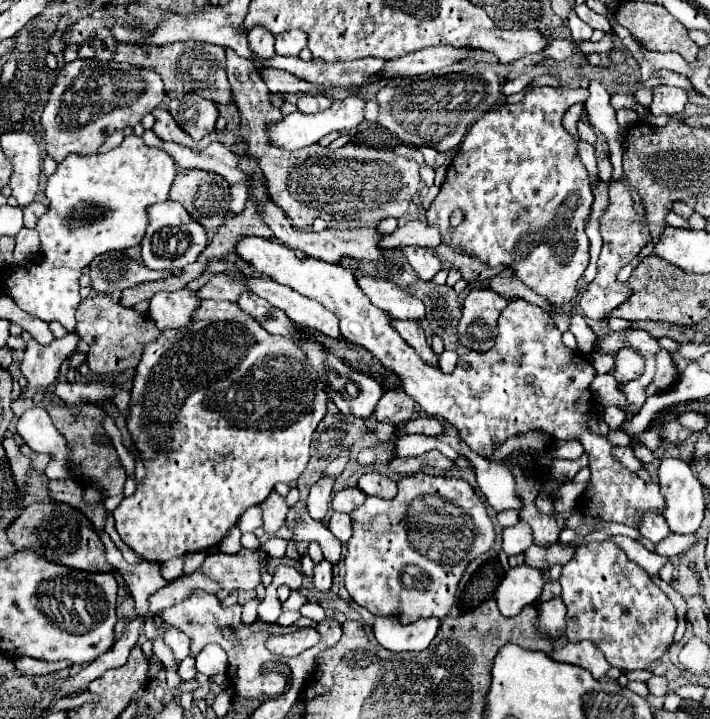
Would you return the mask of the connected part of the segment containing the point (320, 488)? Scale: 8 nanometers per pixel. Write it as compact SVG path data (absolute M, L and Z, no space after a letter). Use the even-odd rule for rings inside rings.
M319 479L309 493L307 499L307 509L311 513L313 519L317 521L325 521L325 515L329 511L329 503L331 503L331 493L333 493L333 479Z

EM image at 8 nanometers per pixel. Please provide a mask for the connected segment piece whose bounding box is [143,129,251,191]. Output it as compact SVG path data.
M147 129L143 133L143 141L149 147L161 147L161 149L165 149L175 159L175 163L179 167L213 171L213 173L223 175L231 185L245 185L247 191L251 189L251 175L247 175L247 171L241 171L241 167L239 167L239 155L235 155L233 151L229 151L221 143L209 143L201 151L191 151L191 149L181 147L177 143L159 141L157 135L151 129Z

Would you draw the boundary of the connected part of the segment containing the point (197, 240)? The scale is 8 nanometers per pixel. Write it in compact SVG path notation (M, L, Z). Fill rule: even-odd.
M165 201L149 207L149 227L141 241L141 259L149 269L183 269L189 263L193 263L205 247L207 247L205 229L189 217L189 213L181 203ZM151 237L163 237L163 239L155 239L151 245Z

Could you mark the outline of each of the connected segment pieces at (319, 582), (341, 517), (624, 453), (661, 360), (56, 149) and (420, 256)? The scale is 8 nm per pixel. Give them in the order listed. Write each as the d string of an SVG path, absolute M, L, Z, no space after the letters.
M327 559L315 563L315 569L313 569L313 581L315 581L315 587L319 591L329 591L331 589L331 563Z
M333 511L327 527L329 527L329 531L331 531L341 543L347 543L347 539L351 537L351 519L349 519L349 515L345 515L345 513Z
M615 447L613 449L613 457L617 457L619 463L623 463L623 467L629 467L629 471L633 471L633 469L639 471L643 467L643 463L635 459L631 447Z
M659 351L655 361L657 361L657 373L655 373L653 383L647 387L647 397L665 393L679 383L679 373L677 373L677 367L675 367L669 351Z
M77 59L59 71L41 113L41 141L45 143L45 151L57 163L69 153L95 153L105 143L107 135L125 127L135 127L145 113L151 113L163 101L163 97L163 81L155 71L117 61Z
M405 247L403 253L405 253L409 265L413 267L413 271L423 281L431 281L433 275L441 269L441 261L425 247Z

